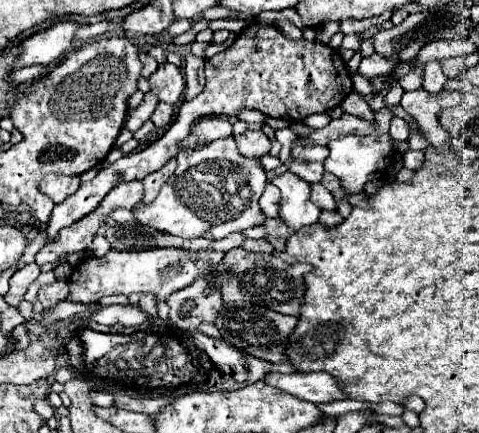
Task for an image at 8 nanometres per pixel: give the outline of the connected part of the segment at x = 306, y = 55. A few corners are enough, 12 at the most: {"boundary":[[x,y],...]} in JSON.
{"boundary":[[252,21],[206,61],[158,141],[54,207],[48,239],[180,151],[194,121],[248,107],[302,121],[352,91],[332,47]]}

